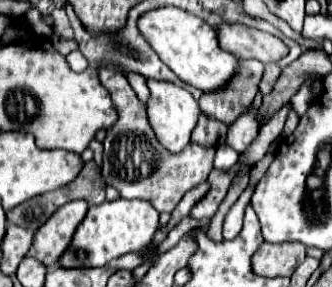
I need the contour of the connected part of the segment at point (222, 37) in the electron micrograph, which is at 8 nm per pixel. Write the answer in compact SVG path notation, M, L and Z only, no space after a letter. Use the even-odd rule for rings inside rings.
M227 24L227 28L219 28L219 44L223 50L241 60L255 58L263 64L279 62L289 54L289 48L277 36L239 24Z

